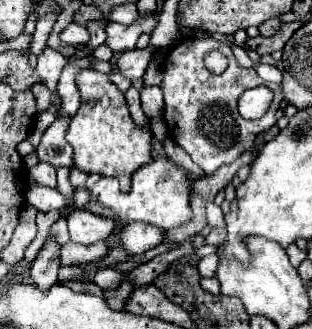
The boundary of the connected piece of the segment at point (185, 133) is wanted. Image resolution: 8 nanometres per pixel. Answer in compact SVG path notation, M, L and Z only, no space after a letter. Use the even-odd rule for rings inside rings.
M190 38L174 46L166 56L164 80L160 84L164 92L164 122L172 132L172 138L190 154L190 158L204 170L204 174L214 174L220 166L232 164L248 150L256 136L276 124L276 110L282 102L282 90L278 84L270 84L274 100L270 112L262 120L244 120L236 110L236 100L246 88L262 86L264 80L254 68L240 68L226 44L212 38ZM212 50L222 52L228 58L228 68L220 75L212 74L204 66L204 56Z

